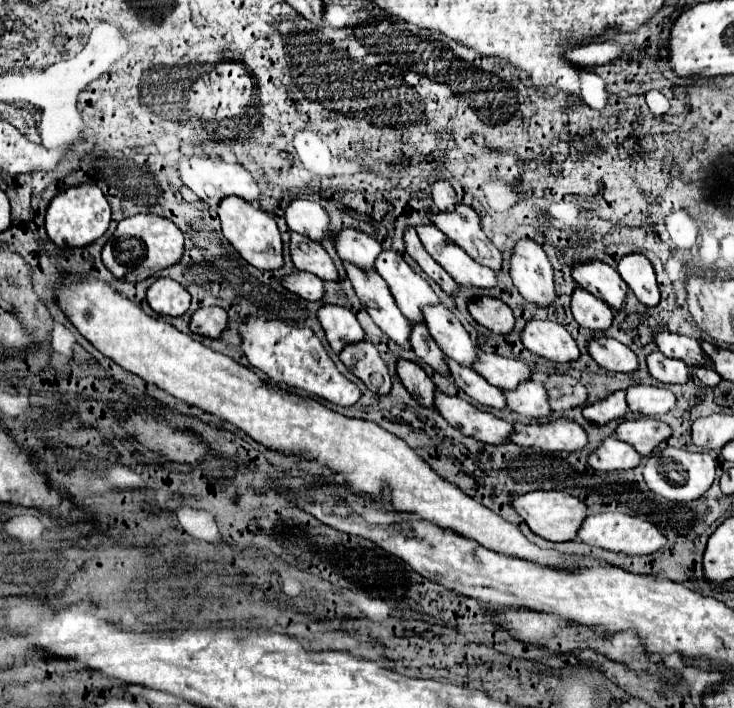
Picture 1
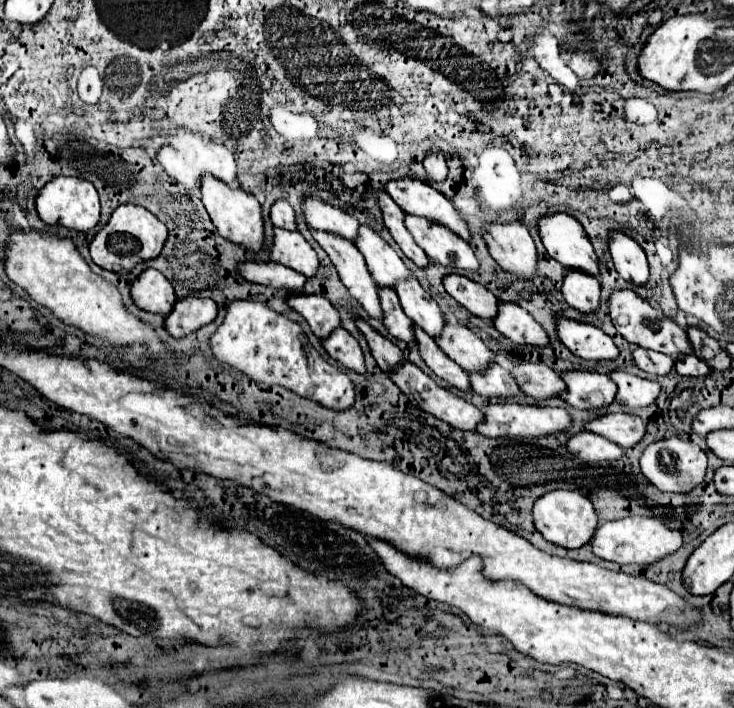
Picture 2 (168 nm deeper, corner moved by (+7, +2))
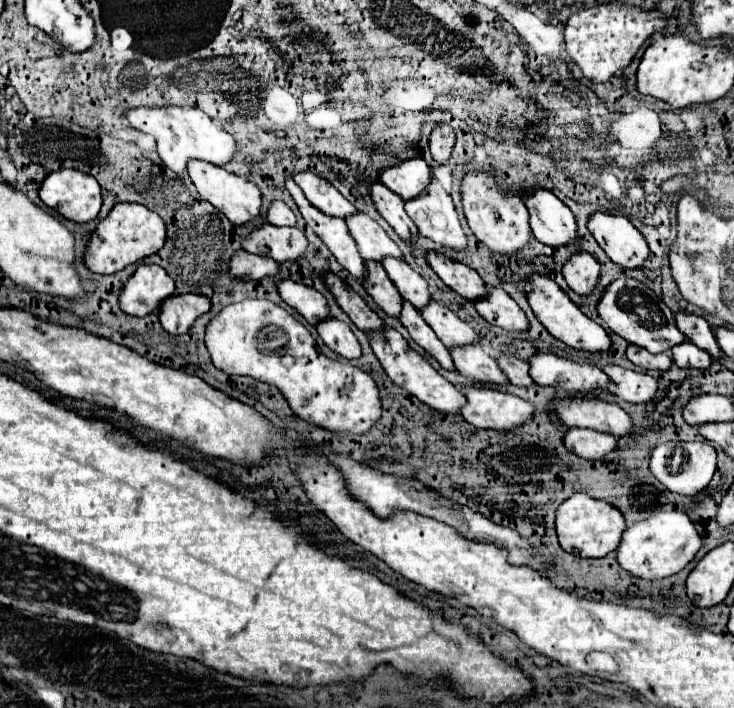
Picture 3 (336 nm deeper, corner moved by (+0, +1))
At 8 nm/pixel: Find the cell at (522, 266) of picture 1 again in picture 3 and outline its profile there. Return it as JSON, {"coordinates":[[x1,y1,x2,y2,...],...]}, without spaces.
{"coordinates":[[470,172,462,180,462,204,464,214,470,224,470,230,474,236,486,244,496,254,514,254,522,248,526,248,532,240,532,228,530,228,530,214,524,206,524,202,516,194,502,192,492,174,486,172]]}

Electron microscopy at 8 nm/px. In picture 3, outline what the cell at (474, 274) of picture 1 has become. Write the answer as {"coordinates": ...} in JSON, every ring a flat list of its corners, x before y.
{"coordinates":[[434,180,426,192,406,202,406,214,416,224,420,236,426,236,432,242,448,246,456,252,466,250,468,238,460,226,452,198,440,182]]}

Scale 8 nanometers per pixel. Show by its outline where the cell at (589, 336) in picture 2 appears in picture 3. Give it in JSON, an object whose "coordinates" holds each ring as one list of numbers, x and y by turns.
{"coordinates":[[534,274,530,278,530,282,526,284,526,294,528,294,528,302,534,310,534,314,538,316,538,320,544,324,544,328,554,338,562,340,566,346,576,348,576,350,586,350,586,352,606,352,606,350,610,350,612,340,610,340,608,332,600,324,596,324,594,320,584,316,580,312,580,308,560,290,560,286,554,280]]}

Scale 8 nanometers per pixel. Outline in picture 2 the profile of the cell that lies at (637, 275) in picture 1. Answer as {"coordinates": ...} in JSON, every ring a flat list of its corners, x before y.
{"coordinates":[[613,231,609,235,609,253,615,263,617,273,635,285,645,285,649,279,649,267,645,251,639,247,635,239,621,231]]}

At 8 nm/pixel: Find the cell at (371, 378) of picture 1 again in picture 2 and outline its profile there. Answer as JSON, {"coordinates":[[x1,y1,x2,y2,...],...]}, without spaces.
{"coordinates":[[343,327,333,329,331,335,323,339,323,347,329,353,329,357,333,357,335,361,343,363,345,367,349,367,357,373,365,373,363,351,361,351,359,343,355,341,355,337,351,337]]}

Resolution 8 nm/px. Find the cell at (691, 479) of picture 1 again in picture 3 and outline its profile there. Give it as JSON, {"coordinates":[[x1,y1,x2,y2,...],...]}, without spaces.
{"coordinates":[[668,442,658,446,650,458,652,474,676,494,698,494,708,486,716,470,716,450,702,442]]}

